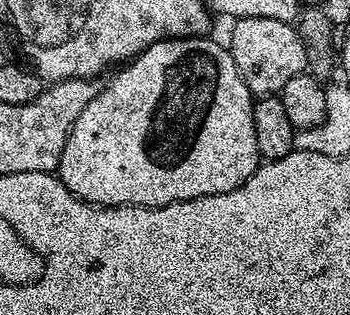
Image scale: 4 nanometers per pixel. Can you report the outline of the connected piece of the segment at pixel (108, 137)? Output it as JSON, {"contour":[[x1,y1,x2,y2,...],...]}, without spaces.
{"contour":[[166,38,156,40,150,48,144,48,139,55,134,56,120,69,121,73,102,87,87,106,83,106,83,114,75,118,75,126,71,126,71,134,63,146,61,161,56,175,79,199,88,204,103,208,119,208,122,206,136,206,139,208,162,208,165,204,174,204,180,200,194,200,204,196,214,196,235,190,255,174,255,170,262,163,259,154,259,142,255,142,255,122,253,121,253,105,255,97,249,91,247,82,239,74,239,66,235,66,233,55,229,53,224,43,216,44,210,38]]}

